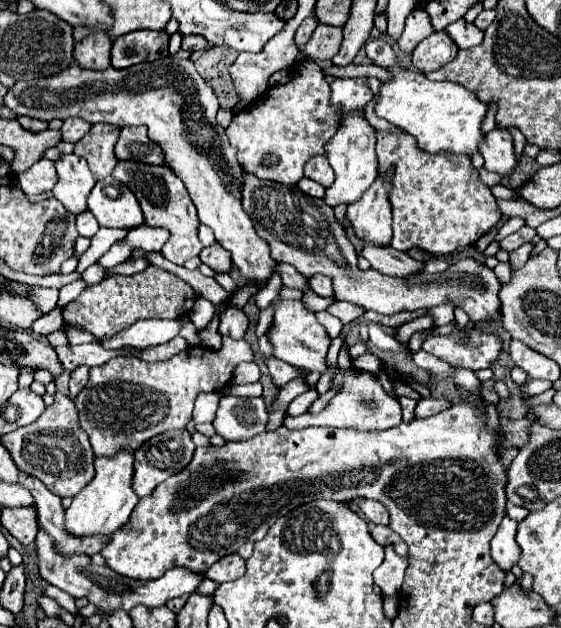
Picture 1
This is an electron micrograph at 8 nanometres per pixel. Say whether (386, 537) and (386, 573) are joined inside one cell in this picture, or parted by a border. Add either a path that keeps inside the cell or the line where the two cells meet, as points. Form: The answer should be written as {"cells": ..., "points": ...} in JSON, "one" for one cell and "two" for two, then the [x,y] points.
{"cells":"two","points":[[384,547],[393,547],[395,549],[395,552],[399,556],[406,557]]}

